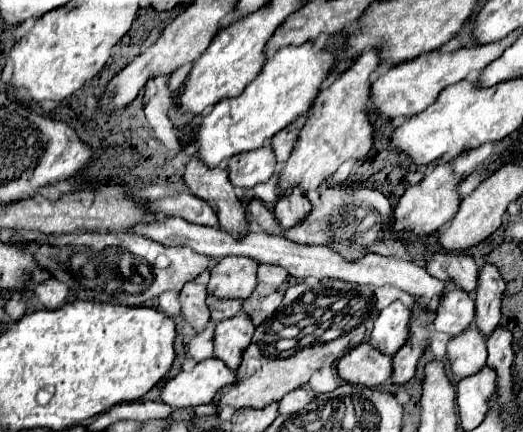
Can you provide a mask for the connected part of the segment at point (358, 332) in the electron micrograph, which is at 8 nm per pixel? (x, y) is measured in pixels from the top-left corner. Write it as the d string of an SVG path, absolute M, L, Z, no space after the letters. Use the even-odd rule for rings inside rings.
M365 325L355 327L351 333L341 335L335 341L329 343L315 343L313 347L305 347L301 351L297 351L297 355L291 355L289 359L267 359L263 355L255 355L249 357L247 361L243 359L243 363L237 369L237 379L231 385L225 385L223 391L217 391L217 395L213 397L213 403L221 409L221 407L233 407L233 409L245 409L245 407L255 407L261 409L265 405L269 405L271 401L281 401L281 397L297 387L303 387L309 377L313 375L313 371L317 371L323 363L333 363L337 359L341 359L341 355L351 349L355 343L359 343L365 335Z

